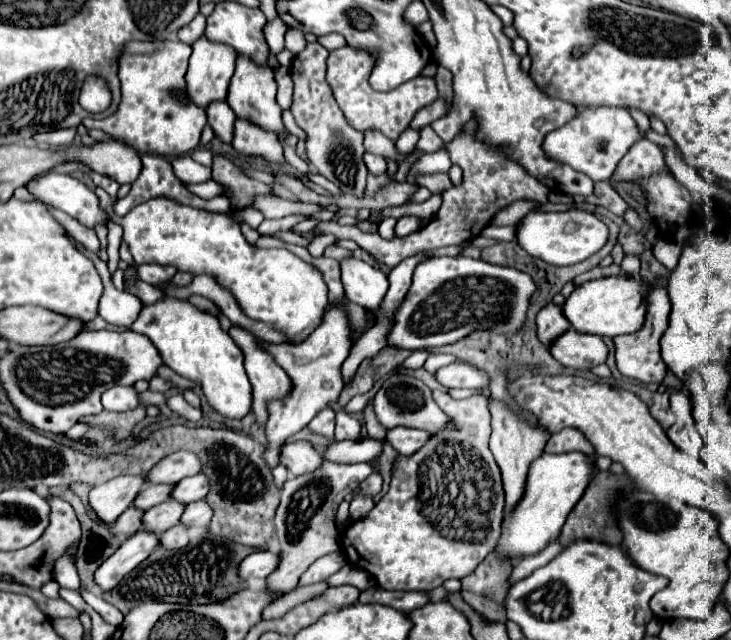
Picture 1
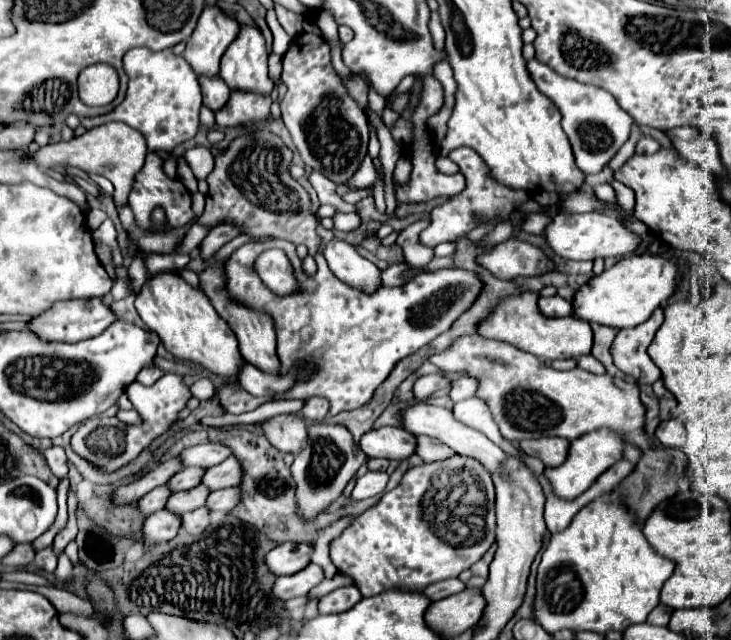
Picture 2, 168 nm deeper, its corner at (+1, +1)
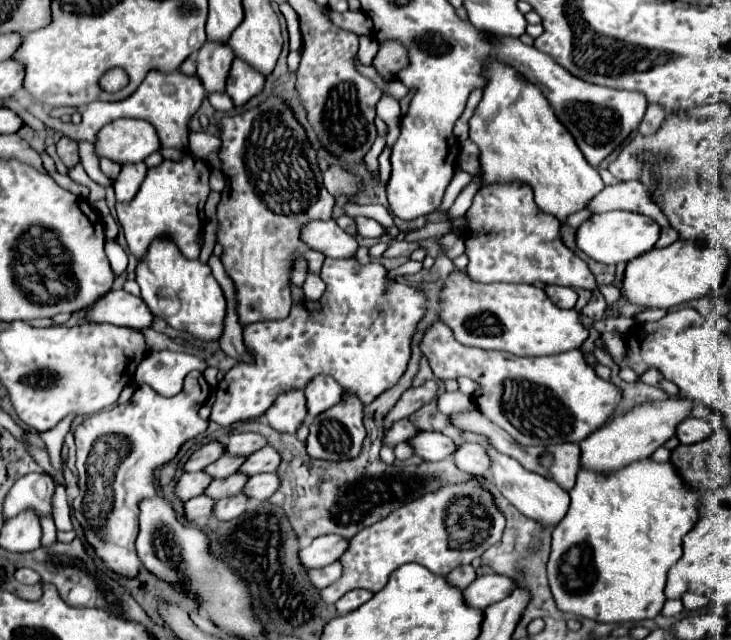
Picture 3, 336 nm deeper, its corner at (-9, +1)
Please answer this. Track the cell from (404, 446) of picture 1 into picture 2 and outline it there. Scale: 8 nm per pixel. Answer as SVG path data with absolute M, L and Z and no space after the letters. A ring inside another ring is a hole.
M418 435L418 451L416 451L416 455L420 455L420 459L422 459L422 461L432 463L432 461L446 459L446 457L454 455L454 451L452 451L450 447L446 447L444 443L440 443L438 439Z

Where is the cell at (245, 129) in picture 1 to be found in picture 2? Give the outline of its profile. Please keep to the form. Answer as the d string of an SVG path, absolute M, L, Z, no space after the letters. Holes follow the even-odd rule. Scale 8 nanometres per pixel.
M232 91L226 107L216 113L216 123L220 127L238 127L248 123L268 121L270 103L272 103L270 97Z

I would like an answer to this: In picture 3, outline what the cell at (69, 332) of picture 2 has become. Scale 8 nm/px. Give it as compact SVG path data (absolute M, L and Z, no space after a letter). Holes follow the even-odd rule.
M120 289L120 291L108 291L100 301L96 301L88 313L88 319L92 323L148 329L152 325L154 315L150 313L148 305L142 301L142 297L136 297Z

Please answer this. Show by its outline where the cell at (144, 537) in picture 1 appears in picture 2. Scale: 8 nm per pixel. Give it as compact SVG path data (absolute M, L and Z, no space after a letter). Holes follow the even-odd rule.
M162 509L152 513L150 517L146 517L144 527L142 527L142 545L146 551L150 551L152 547L166 543L170 539L176 537L180 529L180 517Z

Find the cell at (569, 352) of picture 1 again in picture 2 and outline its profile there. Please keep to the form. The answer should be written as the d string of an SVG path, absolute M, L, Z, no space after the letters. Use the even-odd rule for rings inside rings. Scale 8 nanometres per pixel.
M524 291L522 295L504 299L496 311L480 323L478 335L488 339L498 339L512 343L514 347L536 355L542 361L554 361L554 359L578 359L582 355L588 355L592 351L592 327L590 323L578 319L578 317L556 317L548 319L538 311L538 293Z

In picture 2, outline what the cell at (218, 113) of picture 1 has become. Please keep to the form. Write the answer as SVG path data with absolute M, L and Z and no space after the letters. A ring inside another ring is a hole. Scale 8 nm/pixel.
M200 77L200 87L204 95L204 105L214 113L226 105L226 99L230 99L230 89L220 77Z

